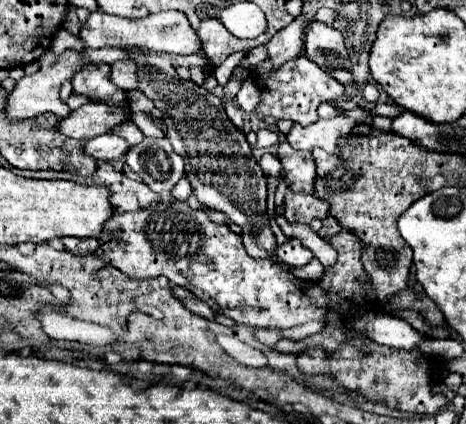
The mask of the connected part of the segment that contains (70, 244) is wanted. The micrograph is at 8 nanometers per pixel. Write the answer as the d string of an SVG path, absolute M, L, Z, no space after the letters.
M63 237L61 241L75 255L97 255L99 249L99 241L95 237Z

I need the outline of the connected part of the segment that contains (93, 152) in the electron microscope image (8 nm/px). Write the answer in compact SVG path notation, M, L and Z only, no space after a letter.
M105 133L85 143L85 153L101 161L123 159L125 151L129 151L129 143L115 133Z

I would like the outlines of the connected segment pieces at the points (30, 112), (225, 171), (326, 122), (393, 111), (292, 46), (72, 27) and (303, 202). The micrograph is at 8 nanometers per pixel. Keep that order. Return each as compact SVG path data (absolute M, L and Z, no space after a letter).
M67 49L61 55L45 53L45 55L41 55L39 61L41 61L41 69L35 75L19 79L15 89L9 93L7 115L11 119L29 119L29 117L35 117L35 115L41 115L41 113L55 113L59 117L65 117L65 115L71 113L71 109L59 99L59 89L65 81L71 81L87 65L85 51Z
M137 47L125 51L137 65L139 91L143 91L163 113L169 141L185 159L185 177L193 187L193 195L201 205L223 211L243 229L243 245L251 257L279 261L275 257L277 241L267 217L267 177L259 167L259 161L253 157L245 133L225 115L221 99L193 81L183 81L169 57L153 51L143 53Z
M339 115L333 119L319 119L307 127L293 125L291 131L287 133L287 141L291 147L303 151L313 151L321 147L327 153L339 153L337 141L341 137L347 137L355 125L357 125L355 119L347 115Z
M383 103L383 105L377 105L375 107L375 115L387 115L387 117L391 117L391 119L395 119L395 115L399 115L403 109L399 107L399 105L395 105L395 103Z
M297 15L289 27L283 27L269 43L267 43L267 53L273 59L275 67L283 65L285 61L297 57L303 51L303 27L305 27L305 15Z
M69 4L67 14L63 22L63 28L67 29L69 32L73 33L74 35L79 34L79 29L81 29L82 25L76 14L76 9L77 8L75 6Z
M287 189L287 195L285 195L285 217L295 223L309 223L311 219L325 219L329 213L329 203L323 201L323 199L317 199L313 195L305 195L305 191L289 191Z

